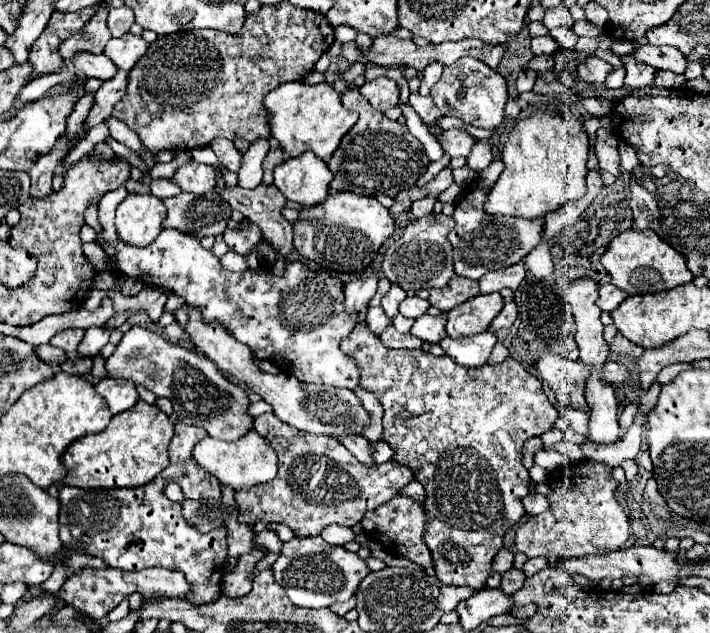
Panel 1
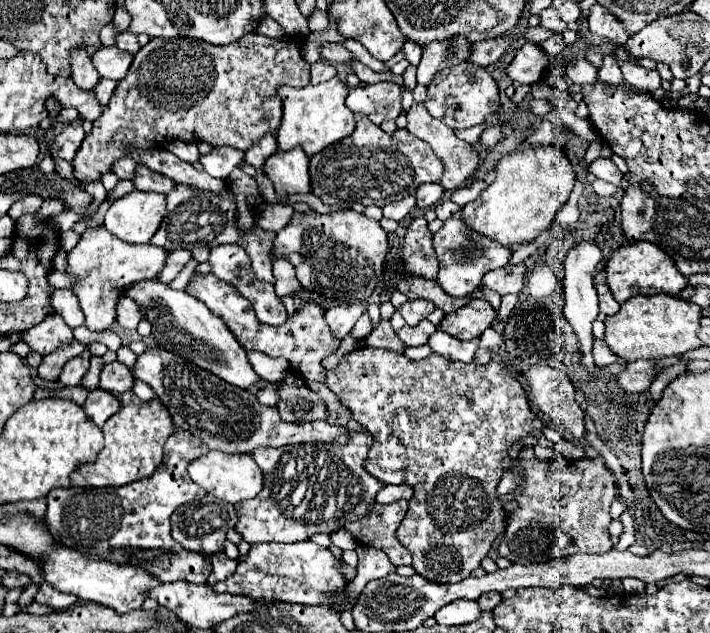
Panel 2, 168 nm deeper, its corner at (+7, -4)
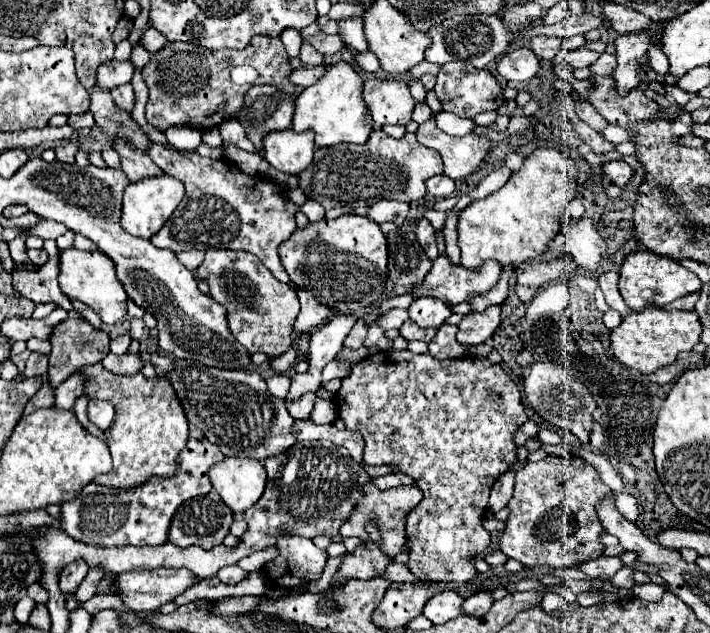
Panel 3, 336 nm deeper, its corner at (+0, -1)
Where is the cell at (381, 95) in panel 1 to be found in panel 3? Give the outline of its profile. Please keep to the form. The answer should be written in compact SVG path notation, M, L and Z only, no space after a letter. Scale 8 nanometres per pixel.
M367 80L363 86L363 102L375 128L385 124L407 124L415 106L409 86L403 80Z

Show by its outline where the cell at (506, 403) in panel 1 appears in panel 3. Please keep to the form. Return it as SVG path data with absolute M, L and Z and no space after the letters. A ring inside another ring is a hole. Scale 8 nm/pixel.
M391 350L391 352L379 352L373 354L355 366L351 366L351 374L345 376L341 382L341 388L337 392L337 404L339 404L339 418L345 422L345 426L353 432L361 432L365 440L365 452L363 452L363 462L365 466L383 466L389 464L395 468L395 472L409 474L415 484L423 490L423 500L421 504L409 514L407 518L407 540L409 540L409 570L419 578L419 580L429 580L429 582L471 582L477 574L473 560L483 554L489 544L491 544L491 532L483 528L483 518L487 514L487 500L493 484L497 478L511 468L515 462L515 432L519 430L521 424L527 422L527 412L521 400L521 392L517 384L507 376L507 372L499 364L491 364L487 358L455 358L455 360L437 360L435 356L429 354L413 354L409 350ZM491 394L497 394L497 400L491 400Z

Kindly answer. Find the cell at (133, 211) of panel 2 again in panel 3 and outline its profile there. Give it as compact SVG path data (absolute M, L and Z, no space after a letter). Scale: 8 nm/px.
M157 176L157 178L145 178L139 182L133 182L125 188L123 194L123 210L121 210L121 228L125 228L129 234L139 238L153 238L161 226L167 222L167 218L173 214L173 210L183 200L185 188L177 178L171 176Z

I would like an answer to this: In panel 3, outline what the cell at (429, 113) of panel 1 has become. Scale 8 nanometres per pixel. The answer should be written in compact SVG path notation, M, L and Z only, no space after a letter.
M431 114L431 118L419 126L415 136L423 146L429 146L441 154L445 174L451 180L463 180L481 166L491 148L491 142L477 134L467 134L461 138L445 134L437 128L435 116L437 114Z

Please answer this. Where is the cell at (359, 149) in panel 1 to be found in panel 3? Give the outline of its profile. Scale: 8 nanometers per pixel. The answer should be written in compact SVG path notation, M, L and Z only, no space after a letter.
M373 130L365 144L337 144L329 148L317 148L313 164L299 174L299 188L309 200L331 208L357 208L371 206L377 200L415 202L425 196L425 180L441 174L443 164L439 152L417 144L415 134L405 134L395 140L383 130Z

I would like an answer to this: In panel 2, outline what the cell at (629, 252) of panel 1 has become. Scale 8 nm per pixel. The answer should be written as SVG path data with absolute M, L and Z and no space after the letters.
M632 243L614 251L612 257L606 261L606 277L608 287L618 303L626 303L630 297L636 295L656 295L656 293L678 295L688 285L688 279L676 269L672 257L668 257L654 243Z

